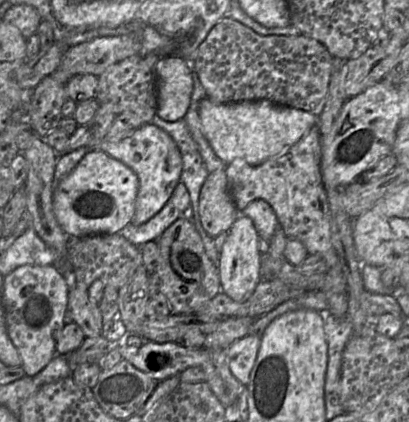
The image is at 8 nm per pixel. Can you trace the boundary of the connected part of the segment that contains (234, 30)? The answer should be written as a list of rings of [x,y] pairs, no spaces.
[[[223,17],[209,31],[197,50],[193,71],[199,77],[209,99],[217,103],[270,100],[317,116],[322,112],[332,73],[333,56],[319,41],[304,34],[297,36],[262,36],[228,17]]]

